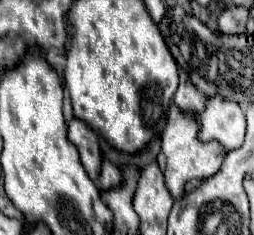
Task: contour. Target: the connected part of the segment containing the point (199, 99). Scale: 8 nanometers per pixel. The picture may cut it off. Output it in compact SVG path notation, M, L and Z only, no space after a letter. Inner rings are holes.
M180 74L180 86L174 94L174 102L186 110L186 112L196 112L200 110L200 106L204 106L204 94L200 94L200 90L196 90L196 86L192 86L188 74Z

